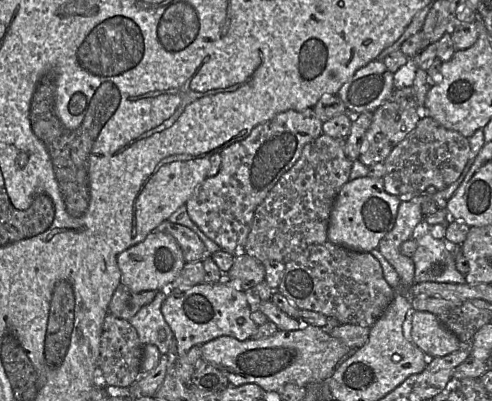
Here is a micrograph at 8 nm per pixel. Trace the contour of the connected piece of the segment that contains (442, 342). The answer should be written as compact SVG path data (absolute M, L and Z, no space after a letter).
M416 310L411 314L411 342L428 358L443 357L461 348L457 336L446 329L434 314Z

